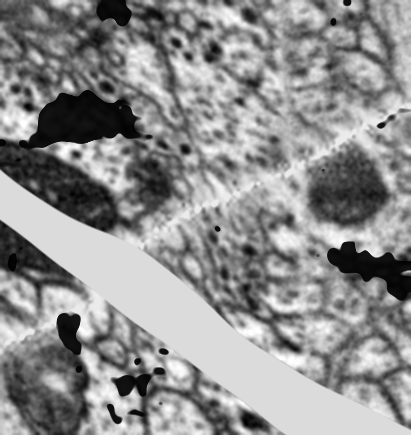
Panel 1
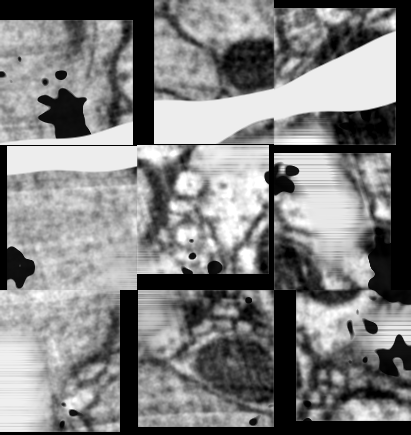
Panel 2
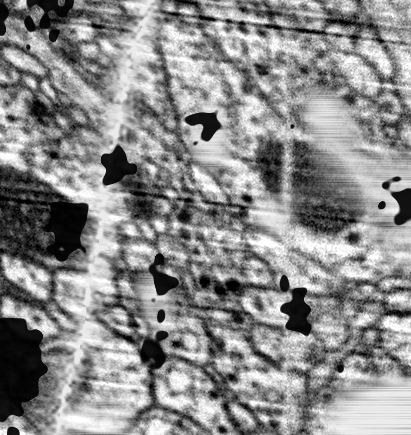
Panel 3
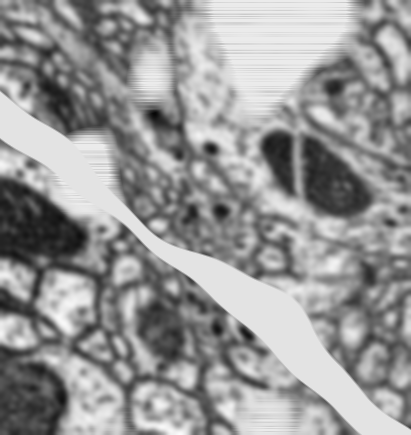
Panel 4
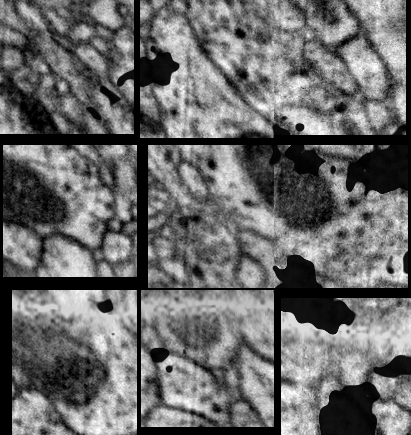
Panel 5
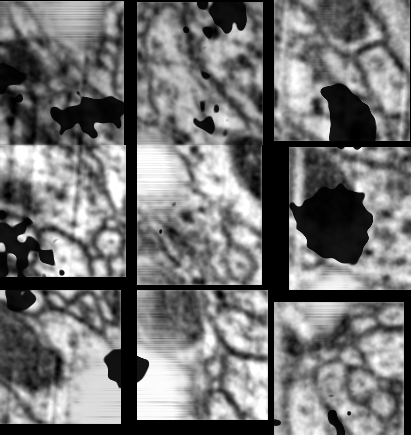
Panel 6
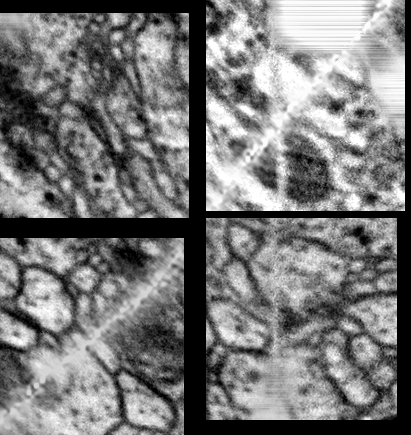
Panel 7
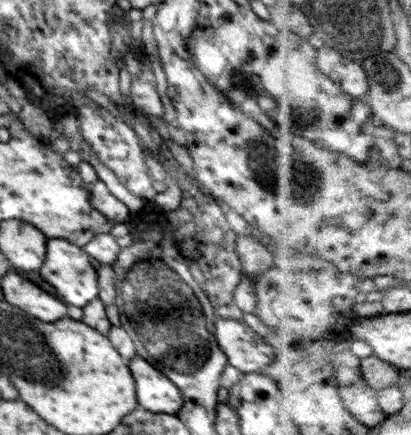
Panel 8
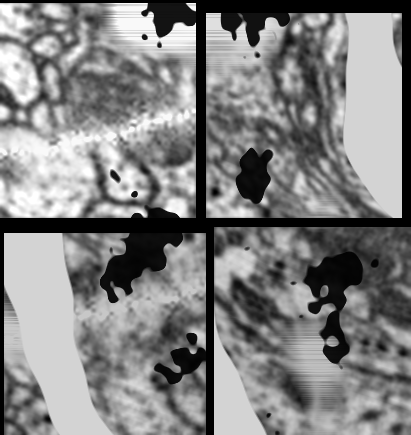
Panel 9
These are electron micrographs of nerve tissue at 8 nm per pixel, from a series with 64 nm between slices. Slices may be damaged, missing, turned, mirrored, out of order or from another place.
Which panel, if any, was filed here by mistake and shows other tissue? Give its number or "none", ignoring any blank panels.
2

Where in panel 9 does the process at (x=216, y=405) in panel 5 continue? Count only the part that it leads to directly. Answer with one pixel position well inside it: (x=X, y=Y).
(x=125, y=184)

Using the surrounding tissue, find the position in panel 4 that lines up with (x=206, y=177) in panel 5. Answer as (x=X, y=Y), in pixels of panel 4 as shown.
(x=218, y=167)

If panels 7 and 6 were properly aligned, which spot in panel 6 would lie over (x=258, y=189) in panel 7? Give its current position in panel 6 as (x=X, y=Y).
(x=249, y=197)

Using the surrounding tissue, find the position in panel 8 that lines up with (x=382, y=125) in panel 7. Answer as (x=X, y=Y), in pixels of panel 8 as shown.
(x=384, y=138)

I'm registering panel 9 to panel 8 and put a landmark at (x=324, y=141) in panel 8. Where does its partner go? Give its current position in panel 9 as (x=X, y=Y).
(x=349, y=361)

